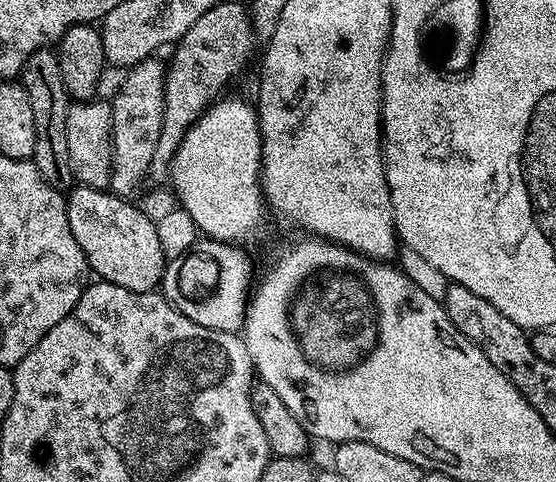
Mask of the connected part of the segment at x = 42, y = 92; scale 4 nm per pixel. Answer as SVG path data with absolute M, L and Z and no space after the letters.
M52 49L34 52L24 63L22 82L26 97L30 97L30 109L34 109L34 153L31 162L35 163L38 173L42 173L44 180L54 190L67 193L74 186L70 149L66 142L66 113L70 98L63 87L57 52Z

